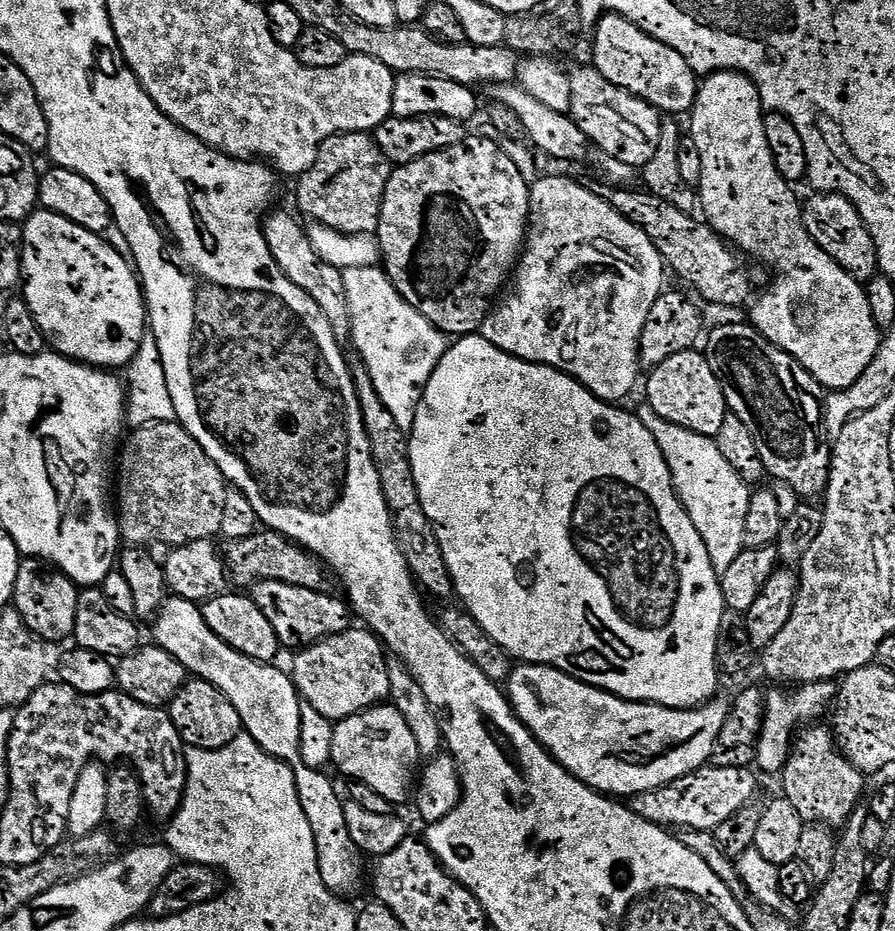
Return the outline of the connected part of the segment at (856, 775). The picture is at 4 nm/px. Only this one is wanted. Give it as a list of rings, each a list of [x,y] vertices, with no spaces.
[[[820,722],[805,727],[795,737],[791,755],[784,763],[782,779],[782,796],[798,810],[805,825],[818,824],[818,818],[834,812],[840,812],[840,818],[846,818],[846,814],[852,814],[850,806],[854,806],[854,800],[862,800],[858,790],[866,790],[865,773],[856,769],[840,751],[833,729],[823,728]]]

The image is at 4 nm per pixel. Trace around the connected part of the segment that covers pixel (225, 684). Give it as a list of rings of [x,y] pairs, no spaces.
[[[180,596],[165,599],[164,604],[154,617],[154,623],[156,623],[155,643],[159,647],[165,648],[184,667],[185,673],[210,682],[219,692],[226,694],[226,698],[230,698],[234,710],[238,710],[240,722],[246,735],[254,738],[256,745],[266,754],[278,758],[292,768],[298,788],[298,802],[302,802],[302,810],[306,810],[306,822],[310,822],[310,830],[314,830],[314,846],[318,850],[318,870],[322,874],[322,882],[335,896],[352,898],[352,895],[363,884],[365,887],[366,868],[364,872],[364,863],[366,863],[366,857],[358,846],[354,846],[354,838],[350,838],[350,830],[346,830],[345,801],[342,796],[340,800],[331,778],[323,776],[316,768],[307,768],[300,761],[300,731],[304,728],[304,720],[300,717],[300,708],[302,709],[300,693],[292,683],[291,675],[285,669],[283,672],[282,669],[275,668],[277,666],[275,663],[252,660],[249,656],[244,656],[238,650],[234,650],[226,642],[222,642],[222,638],[218,638],[218,634],[214,634],[214,630],[210,630],[210,626],[206,626],[203,611],[193,601],[184,600]]]

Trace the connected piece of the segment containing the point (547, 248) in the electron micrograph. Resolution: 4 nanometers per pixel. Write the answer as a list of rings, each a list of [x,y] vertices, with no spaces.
[[[549,174],[545,180],[533,183],[528,197],[528,226],[526,229],[526,243],[522,248],[522,255],[515,265],[510,276],[510,283],[503,289],[498,303],[493,307],[489,316],[484,319],[479,335],[486,338],[498,350],[502,350],[511,356],[522,358],[526,362],[535,364],[545,364],[551,368],[557,368],[559,372],[565,372],[568,376],[573,376],[580,384],[584,385],[588,391],[593,392],[600,400],[609,402],[620,402],[623,396],[628,396],[632,392],[632,387],[636,384],[636,379],[642,376],[640,366],[640,335],[646,326],[646,318],[650,318],[652,309],[652,299],[654,291],[648,284],[643,284],[639,276],[652,276],[656,272],[656,264],[661,263],[660,252],[650,242],[650,238],[638,226],[634,226],[618,210],[614,210],[602,198],[590,194],[581,184],[575,180],[570,180],[566,176]]]

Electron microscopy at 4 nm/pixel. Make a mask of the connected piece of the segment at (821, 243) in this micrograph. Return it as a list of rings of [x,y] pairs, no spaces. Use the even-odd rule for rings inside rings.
[[[816,192],[809,200],[803,201],[802,207],[804,225],[808,227],[809,234],[822,250],[826,250],[826,254],[830,254],[830,258],[834,258],[834,262],[841,264],[852,276],[860,272],[861,282],[868,282],[872,275],[877,275],[878,261],[872,236],[865,228],[863,218],[847,198],[836,192]],[[852,264],[856,264],[856,268],[852,268]],[[860,264],[864,264],[864,268],[860,268]]]

